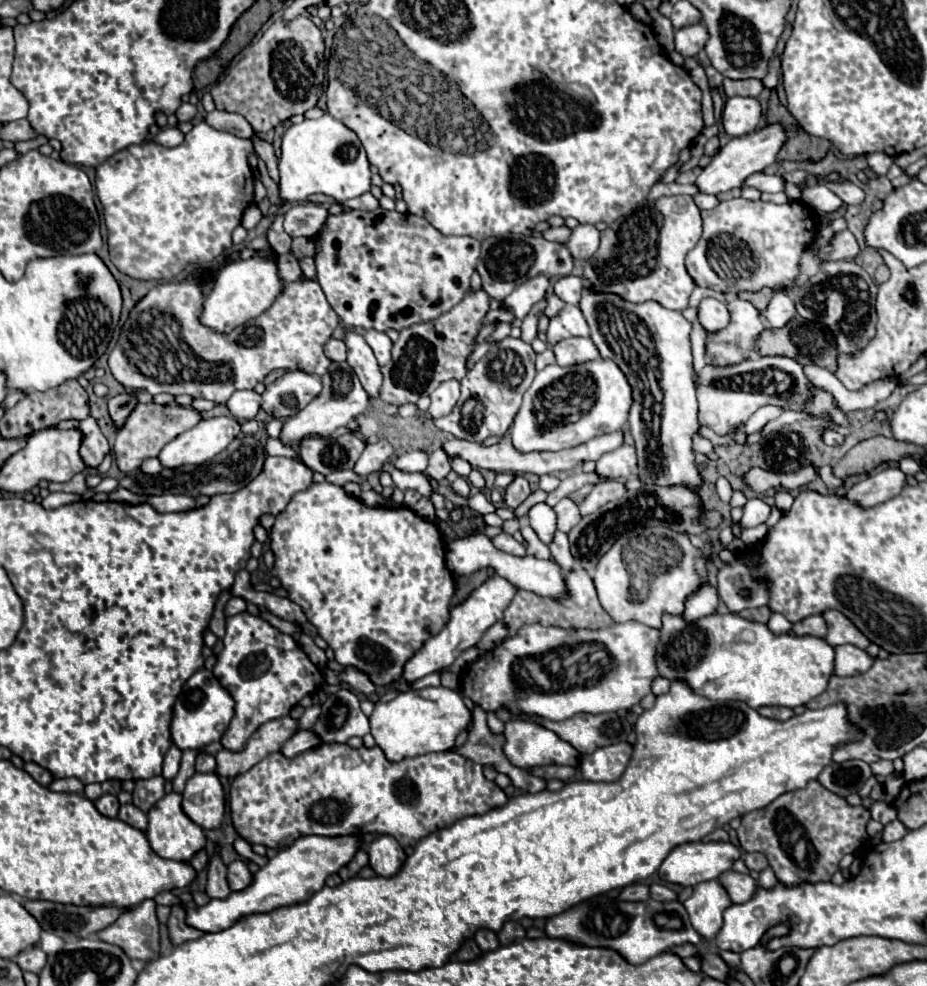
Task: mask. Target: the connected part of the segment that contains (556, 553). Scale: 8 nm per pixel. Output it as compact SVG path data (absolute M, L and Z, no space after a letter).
M558 532L554 536L554 544L550 544L550 552L552 552L552 558L560 564L560 568L564 572L572 572L574 570L574 558L570 554L568 536L564 532Z

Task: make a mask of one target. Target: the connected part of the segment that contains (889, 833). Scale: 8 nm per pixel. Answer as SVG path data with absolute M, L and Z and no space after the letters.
M894 820L894 822L888 822L882 830L882 840L884 842L894 842L894 840L900 840L904 834L908 832L908 828L900 822L900 820Z

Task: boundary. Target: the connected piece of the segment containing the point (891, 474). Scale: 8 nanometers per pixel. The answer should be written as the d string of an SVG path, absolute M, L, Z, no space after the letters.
M886 468L852 486L846 496L862 504L864 508L870 508L898 496L904 486L906 486L906 474L900 468Z

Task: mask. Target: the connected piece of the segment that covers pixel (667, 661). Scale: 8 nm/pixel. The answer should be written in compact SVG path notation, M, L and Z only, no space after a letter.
M664 614L660 640L656 644L656 668L658 676L666 680L682 680L694 694L710 700L738 700L750 708L760 706L788 706L796 708L806 704L814 696L826 690L826 680L834 674L834 648L822 638L782 634L774 636L766 624L744 620L738 614L708 614L696 622L684 620L684 616Z

